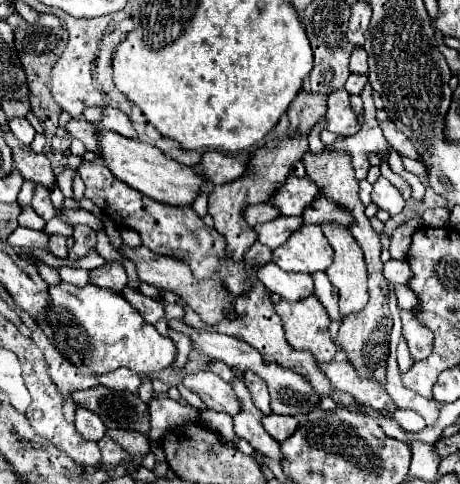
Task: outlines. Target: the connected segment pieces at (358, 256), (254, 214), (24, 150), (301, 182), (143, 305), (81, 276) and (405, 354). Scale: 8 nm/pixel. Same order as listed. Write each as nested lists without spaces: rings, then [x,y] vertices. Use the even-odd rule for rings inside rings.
[[[321,226],[329,244],[335,250],[333,264],[325,270],[333,286],[339,290],[339,308],[347,316],[363,310],[367,304],[367,264],[363,250],[351,238],[345,226]]]
[[[257,204],[257,206],[249,206],[247,212],[245,212],[245,218],[251,226],[257,226],[257,224],[263,224],[263,222],[269,222],[269,220],[275,220],[279,214],[279,210],[275,210],[275,206],[271,204]]]
[[[3,128],[3,138],[5,138],[7,146],[11,148],[15,168],[23,174],[23,178],[51,188],[51,184],[55,182],[55,174],[51,170],[49,160],[43,154],[35,154],[29,146],[21,144],[15,136],[11,136],[9,128]]]
[[[289,176],[287,182],[275,192],[273,204],[281,208],[285,216],[301,216],[303,206],[309,206],[319,196],[319,186],[311,182],[311,178]]]
[[[125,288],[125,290],[123,290],[123,296],[131,302],[131,306],[133,306],[135,310],[139,310],[139,314],[143,316],[143,320],[149,322],[149,324],[155,324],[159,318],[165,316],[163,306],[161,306],[157,300],[147,298],[147,296],[143,296],[141,292],[137,292],[137,290],[133,292],[131,288]]]
[[[59,268],[59,274],[61,274],[61,280],[67,282],[67,284],[73,284],[73,286],[79,286],[83,288],[87,284],[87,270],[77,270],[77,268]]]
[[[403,336],[401,337],[397,347],[397,361],[402,373],[407,372],[407,370],[409,370],[409,368],[414,364],[406,340]]]

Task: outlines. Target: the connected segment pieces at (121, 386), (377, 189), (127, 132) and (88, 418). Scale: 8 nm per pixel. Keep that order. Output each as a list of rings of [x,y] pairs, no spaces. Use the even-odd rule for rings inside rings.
[[[119,368],[113,372],[101,374],[101,376],[97,376],[97,380],[99,380],[99,384],[103,384],[111,390],[127,390],[127,392],[137,392],[137,388],[141,384],[141,378],[127,368]]]
[[[379,176],[379,180],[375,182],[373,186],[373,194],[371,194],[373,202],[381,208],[381,210],[387,210],[391,216],[399,214],[405,206],[405,200],[401,196],[401,192],[383,176]]]
[[[109,106],[103,108],[101,126],[107,128],[107,130],[111,130],[111,132],[117,132],[117,134],[121,134],[121,136],[125,136],[125,138],[137,138],[131,120],[127,118],[127,114],[123,114],[123,112],[117,110],[117,108],[109,108]]]
[[[77,408],[77,412],[75,412],[75,428],[83,436],[83,440],[93,440],[93,442],[99,442],[107,430],[99,416],[95,416],[95,414],[91,414],[91,410],[83,410],[83,408]]]

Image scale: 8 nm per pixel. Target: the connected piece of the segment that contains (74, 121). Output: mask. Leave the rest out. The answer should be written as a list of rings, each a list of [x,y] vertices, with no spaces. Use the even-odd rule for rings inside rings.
[[[71,118],[71,120],[67,122],[65,130],[67,130],[73,138],[81,140],[87,150],[91,150],[91,152],[95,152],[95,154],[101,152],[101,150],[99,150],[99,138],[97,138],[97,128],[95,128],[95,124],[85,122],[83,118]]]

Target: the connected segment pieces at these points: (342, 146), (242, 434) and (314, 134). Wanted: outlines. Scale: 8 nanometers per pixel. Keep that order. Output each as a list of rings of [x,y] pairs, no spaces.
[[[367,84],[367,90],[361,92],[361,98],[363,98],[363,104],[365,104],[365,108],[363,108],[365,110],[363,128],[357,134],[331,144],[333,150],[345,150],[345,152],[351,154],[357,180],[367,178],[367,170],[369,170],[367,154],[369,152],[381,152],[381,150],[387,150],[389,148],[389,142],[385,140],[385,136],[383,136],[383,132],[379,128],[379,122],[375,120],[377,108],[373,106],[371,84]]]
[[[235,370],[237,374],[237,380],[233,382],[233,390],[235,394],[239,396],[241,404],[243,404],[243,412],[239,412],[235,418],[233,418],[233,424],[235,424],[235,434],[237,438],[243,438],[247,440],[259,454],[267,456],[267,458],[273,458],[273,460],[279,460],[281,462],[281,444],[271,438],[267,434],[267,430],[263,428],[261,424],[261,410],[251,402],[251,394],[249,390],[245,388],[245,382],[243,382],[243,374],[239,370]]]
[[[319,118],[319,122],[317,122],[317,126],[313,126],[313,130],[311,130],[311,134],[307,136],[309,138],[309,148],[311,148],[311,152],[315,152],[315,154],[319,154],[321,150],[323,150],[323,142],[319,140],[319,132],[325,128],[325,122],[323,122],[323,118]]]

